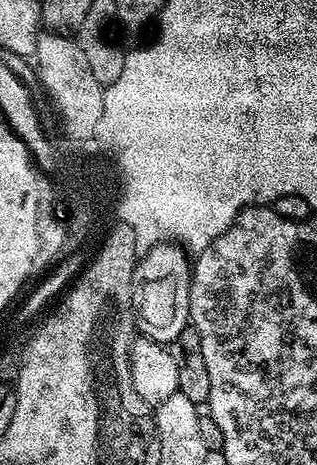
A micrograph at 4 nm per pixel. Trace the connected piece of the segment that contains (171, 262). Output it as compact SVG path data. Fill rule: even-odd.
M175 242L154 244L140 255L133 278L135 318L138 331L153 342L170 346L189 326L192 267L188 253Z

